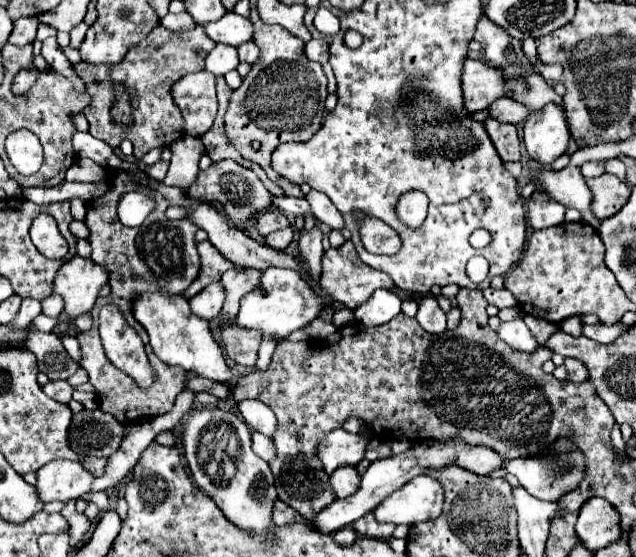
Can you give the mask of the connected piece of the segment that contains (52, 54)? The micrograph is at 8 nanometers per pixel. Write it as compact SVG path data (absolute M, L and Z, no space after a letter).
M49 37L49 39L43 41L43 51L41 51L41 55L45 57L45 61L47 61L57 73L61 73L61 75L65 75L65 77L69 77L69 79L75 77L75 73L71 71L71 63L69 63L69 61L65 59L65 55L61 53L61 49L59 49L55 37Z

